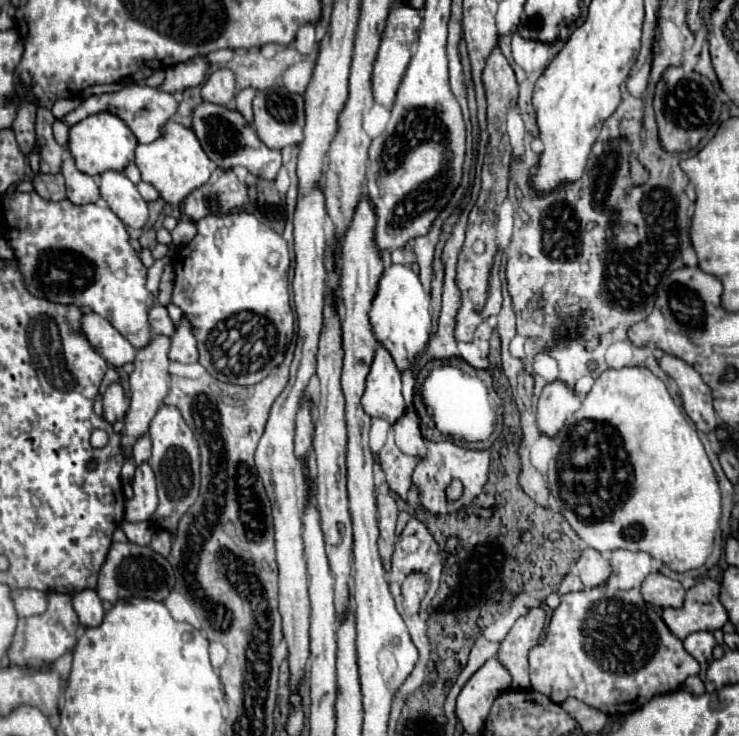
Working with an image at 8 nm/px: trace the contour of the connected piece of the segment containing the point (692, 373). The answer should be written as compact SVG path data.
M662 354L658 358L658 364L678 384L682 406L686 414L694 420L696 428L702 432L714 432L718 420L712 408L712 394L700 374L674 354Z

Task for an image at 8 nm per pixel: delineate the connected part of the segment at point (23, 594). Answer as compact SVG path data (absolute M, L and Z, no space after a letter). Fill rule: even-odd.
M14 590L12 600L20 618L42 614L48 606L48 596L40 590Z

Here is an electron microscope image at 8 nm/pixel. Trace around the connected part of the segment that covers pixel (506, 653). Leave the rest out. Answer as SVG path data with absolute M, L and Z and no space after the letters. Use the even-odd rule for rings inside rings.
M532 606L526 616L520 616L514 622L508 636L500 642L498 660L516 680L512 686L530 686L528 652L540 642L546 620L548 616L544 606ZM518 680L522 680L522 684L518 684Z

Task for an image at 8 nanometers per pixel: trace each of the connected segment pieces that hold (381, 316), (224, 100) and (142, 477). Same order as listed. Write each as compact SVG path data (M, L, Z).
M392 264L390 268L386 268L378 286L378 294L372 302L370 322L378 342L392 354L398 370L400 372L412 370L432 336L430 298L418 280L418 274L414 274L402 264Z
M220 68L212 72L202 86L204 102L226 106L234 96L236 96L236 78L234 72L228 68Z
M142 462L136 466L134 478L132 478L132 490L134 490L134 498L126 502L126 520L128 522L150 520L152 512L158 506L158 496L156 496L154 472L148 462Z

